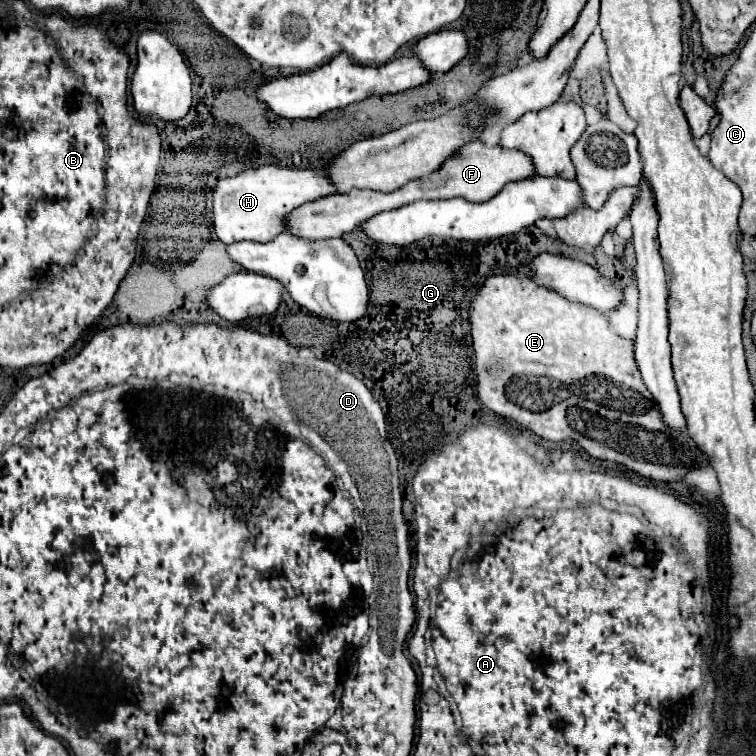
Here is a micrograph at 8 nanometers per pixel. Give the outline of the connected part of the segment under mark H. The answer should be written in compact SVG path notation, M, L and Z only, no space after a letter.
M260 166L244 170L232 178L224 178L214 188L214 234L224 244L238 240L268 242L284 232L284 216L304 202L334 194L334 186L326 178L324 168L288 168L288 166Z

